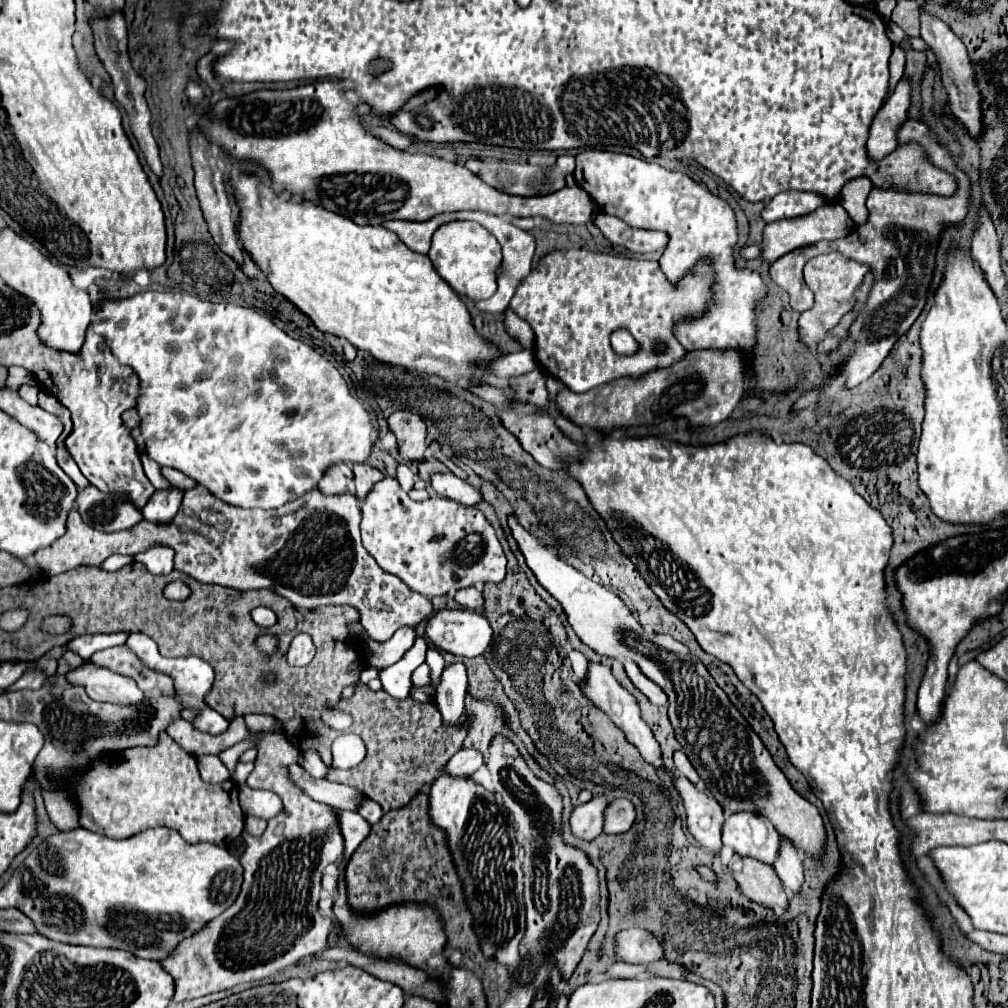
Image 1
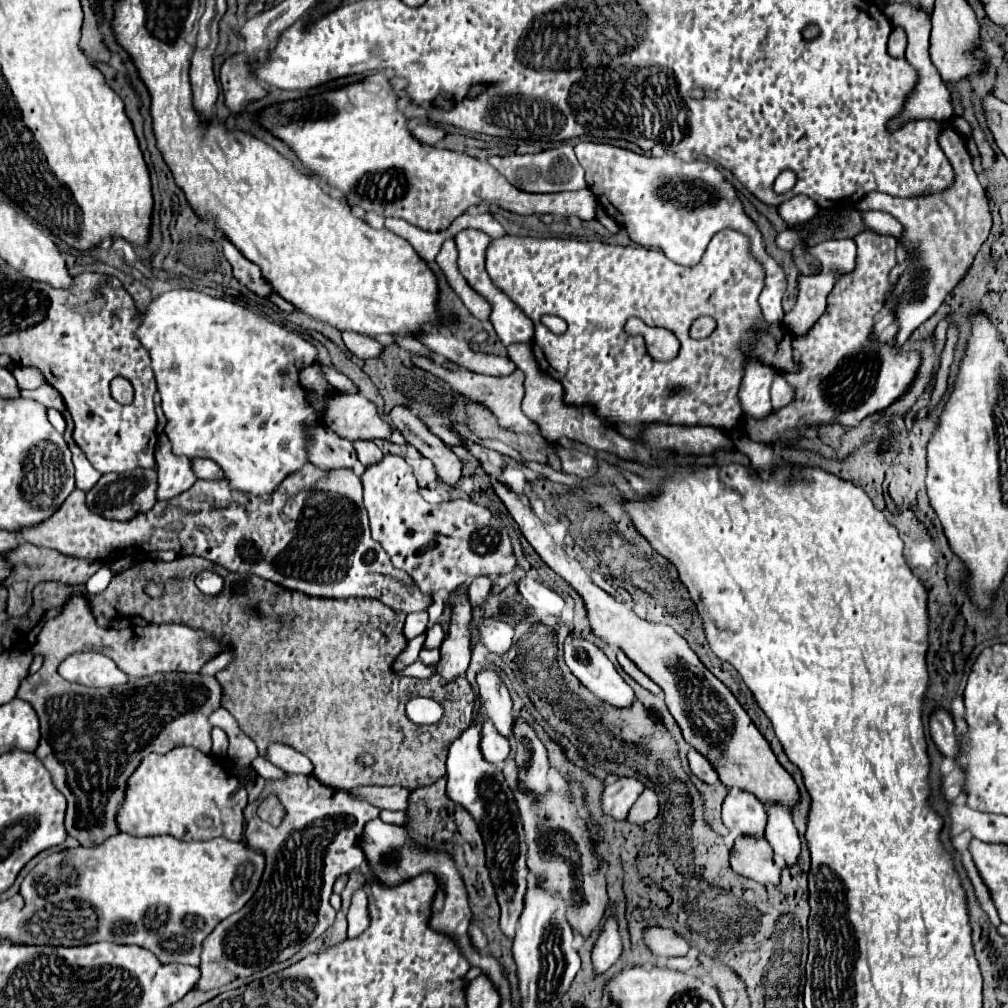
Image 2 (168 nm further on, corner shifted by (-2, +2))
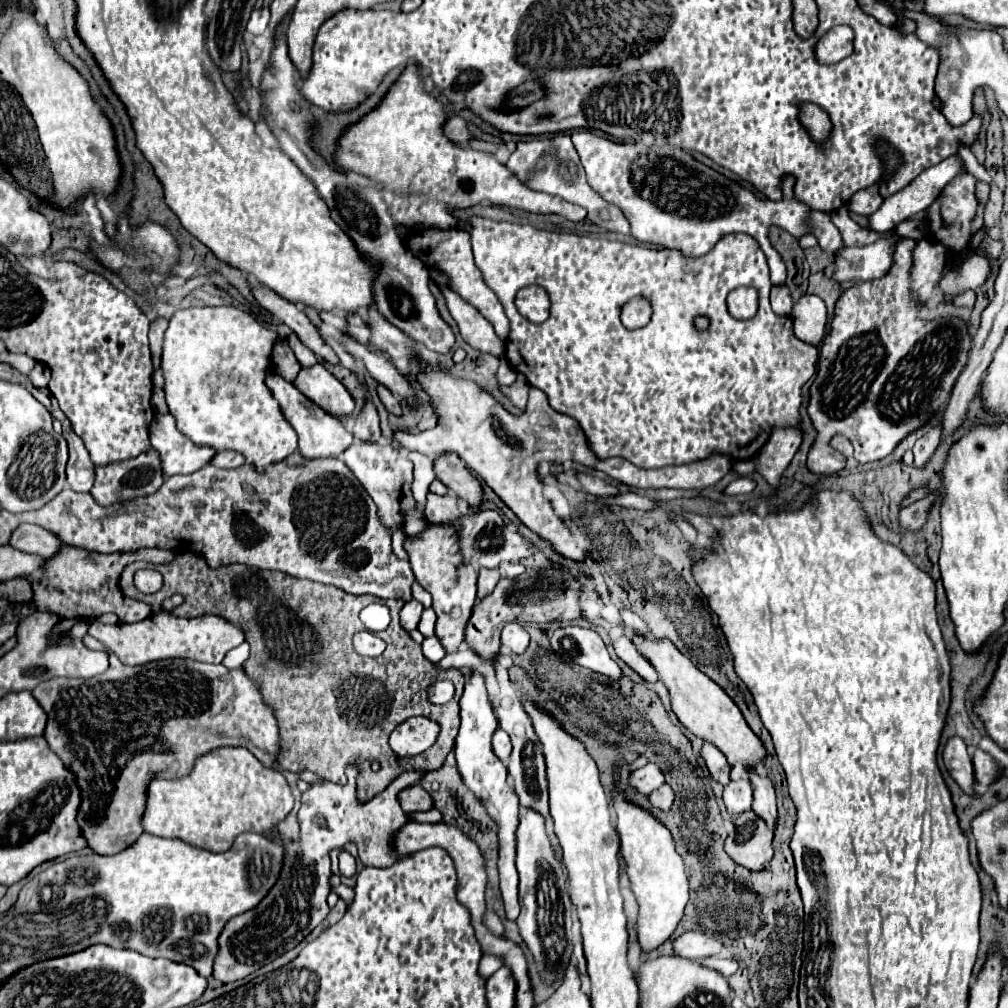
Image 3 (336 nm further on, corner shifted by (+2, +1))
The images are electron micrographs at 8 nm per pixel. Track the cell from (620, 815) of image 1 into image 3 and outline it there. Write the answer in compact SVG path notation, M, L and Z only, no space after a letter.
M662 785L662 787L658 787L656 791L652 791L650 801L652 801L652 805L668 811L668 809L672 807L672 803L674 803L674 797L676 797L676 795L674 795L674 789L672 789L670 785Z

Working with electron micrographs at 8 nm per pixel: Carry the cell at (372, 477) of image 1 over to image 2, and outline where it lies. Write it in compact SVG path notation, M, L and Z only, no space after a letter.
M356 440L356 442L354 442L354 448L356 448L358 460L362 462L364 468L374 466L374 464L380 462L380 458L384 456L382 450L380 450L372 440Z

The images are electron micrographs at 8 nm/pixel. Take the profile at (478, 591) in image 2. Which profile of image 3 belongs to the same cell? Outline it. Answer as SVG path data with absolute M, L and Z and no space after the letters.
M482 569L478 575L478 597L488 595L496 587L498 579L500 579L498 569Z

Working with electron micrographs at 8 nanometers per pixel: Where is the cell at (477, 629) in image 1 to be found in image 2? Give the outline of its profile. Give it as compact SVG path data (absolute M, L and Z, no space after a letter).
M480 618L474 630L476 642L484 644L486 650L492 654L504 654L512 644L512 636L514 636L512 626L494 618Z

